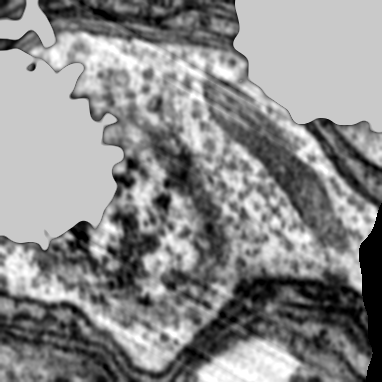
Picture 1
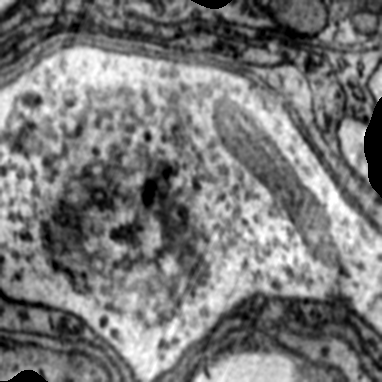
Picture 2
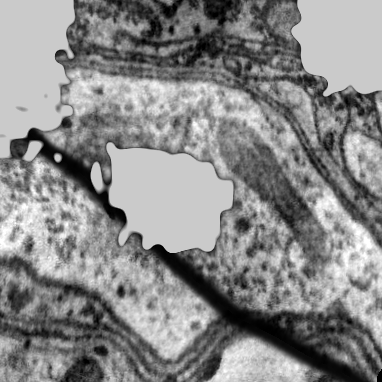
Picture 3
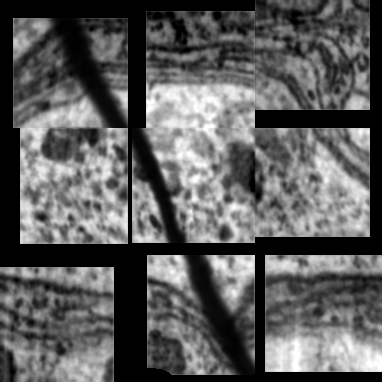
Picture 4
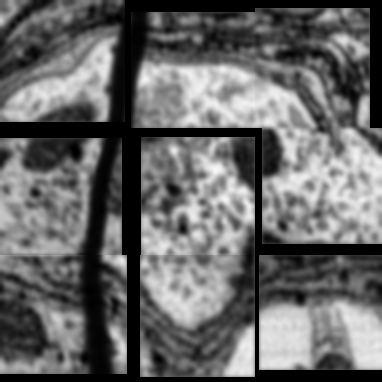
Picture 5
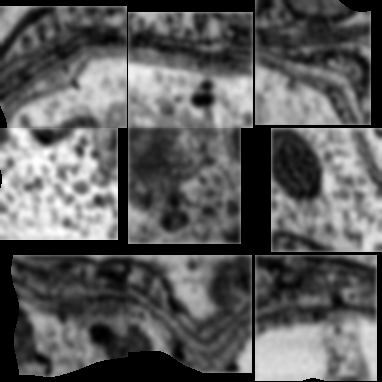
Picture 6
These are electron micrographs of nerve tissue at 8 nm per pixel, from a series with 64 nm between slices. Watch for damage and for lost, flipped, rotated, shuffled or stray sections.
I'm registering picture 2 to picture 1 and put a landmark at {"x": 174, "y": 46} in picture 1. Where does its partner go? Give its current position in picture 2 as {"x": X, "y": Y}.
{"x": 185, "y": 65}

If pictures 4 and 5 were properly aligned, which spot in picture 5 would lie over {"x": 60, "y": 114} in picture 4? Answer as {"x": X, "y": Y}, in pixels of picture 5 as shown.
{"x": 48, "y": 87}

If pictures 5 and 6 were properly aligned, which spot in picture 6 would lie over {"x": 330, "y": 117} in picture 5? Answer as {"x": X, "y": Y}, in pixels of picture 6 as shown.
{"x": 358, "y": 120}

